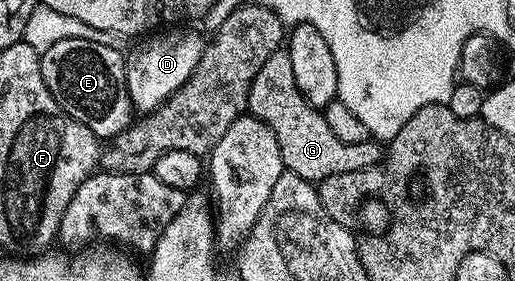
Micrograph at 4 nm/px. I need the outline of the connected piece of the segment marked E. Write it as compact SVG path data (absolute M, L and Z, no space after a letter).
M61 40L40 56L42 80L61 108L78 124L86 124L101 140L111 140L134 121L134 107L128 95L126 58L121 51L90 40Z

